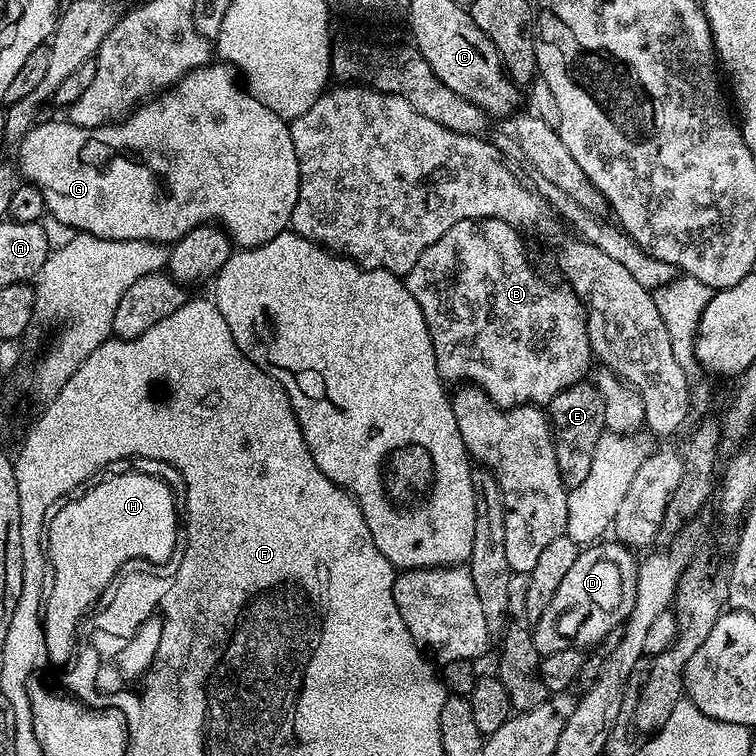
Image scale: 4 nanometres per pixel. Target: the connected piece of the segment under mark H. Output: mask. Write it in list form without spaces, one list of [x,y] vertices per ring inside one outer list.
[[[128,452],[128,456],[116,456],[116,460],[104,460],[100,468],[92,468],[88,476],[77,480],[70,488],[60,491],[40,516],[39,556],[43,561],[39,603],[36,603],[36,621],[40,636],[55,664],[64,664],[70,644],[74,622],[80,608],[86,606],[114,568],[128,556],[150,556],[152,560],[164,560],[172,548],[172,542],[180,536],[189,542],[188,496],[182,496],[182,474],[164,474],[164,456],[148,456],[148,452]]]

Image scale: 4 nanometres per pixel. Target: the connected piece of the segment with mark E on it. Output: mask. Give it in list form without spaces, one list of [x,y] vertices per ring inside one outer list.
[[[581,382],[562,390],[562,394],[547,404],[546,415],[552,426],[554,450],[564,487],[571,490],[582,486],[582,481],[590,474],[590,466],[594,466],[594,450],[598,450],[598,442],[606,432],[604,403],[595,383]]]

